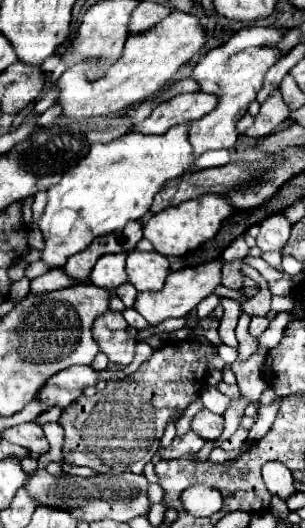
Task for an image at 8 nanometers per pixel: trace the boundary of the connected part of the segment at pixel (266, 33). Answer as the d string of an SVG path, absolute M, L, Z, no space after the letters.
M260 26L244 28L232 34L226 44L200 56L198 64L192 70L192 78L198 84L198 92L216 94L220 102L212 112L208 112L206 116L190 124L188 140L192 144L194 158L198 158L200 154L208 150L222 150L222 148L232 150L234 148L236 138L238 138L236 122L246 114L248 104L256 98L256 92L262 88L262 80L268 68L284 56L280 50L274 50L274 44L284 36L284 32L286 32L284 28L282 30L260 28Z

